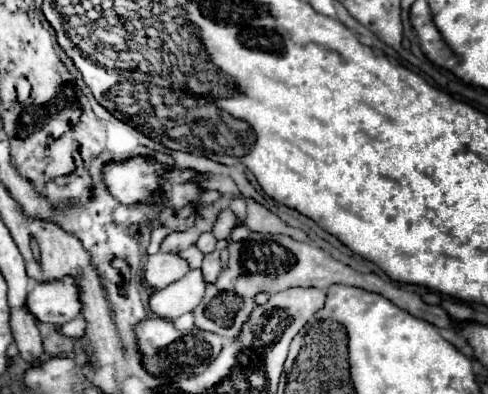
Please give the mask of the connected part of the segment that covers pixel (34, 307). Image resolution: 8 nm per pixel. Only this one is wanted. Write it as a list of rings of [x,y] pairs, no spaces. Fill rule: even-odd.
[[[55,280],[37,284],[29,292],[29,312],[39,322],[63,324],[77,318],[81,302],[77,300],[77,284],[73,280]]]

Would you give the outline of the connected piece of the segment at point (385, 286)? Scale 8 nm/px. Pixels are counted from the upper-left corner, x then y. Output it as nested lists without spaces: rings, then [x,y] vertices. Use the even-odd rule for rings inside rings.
[[[283,234],[271,236],[269,240],[263,238],[263,240],[229,242],[229,266],[223,268],[223,272],[219,274],[219,280],[215,284],[207,286],[207,294],[195,310],[195,326],[201,330],[209,330],[209,332],[227,336],[227,338],[235,338],[241,332],[241,324],[249,318],[249,312],[255,306],[253,296],[257,292],[275,292],[275,290],[285,290],[291,286],[315,286],[315,288],[325,290],[325,288],[329,288],[329,284],[347,284],[347,286],[359,286],[367,292],[377,292],[377,294],[385,296],[387,300],[391,300],[395,306],[413,314],[415,318],[421,318],[429,324],[435,324],[435,326],[447,328],[447,330],[457,328],[457,322],[441,306],[429,306],[415,292],[407,292],[407,290],[395,286],[393,282],[385,282],[377,274],[361,274],[361,272],[353,270],[351,266],[345,266],[339,260],[331,258],[331,254],[327,254],[319,246],[313,246],[309,242],[297,242]],[[227,292],[237,294],[241,298],[241,306],[237,308],[233,318],[219,320],[219,316],[215,314],[217,312],[215,300],[223,300],[223,294],[227,294]]]

